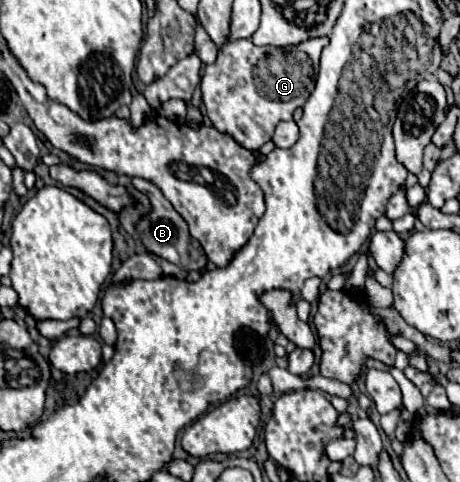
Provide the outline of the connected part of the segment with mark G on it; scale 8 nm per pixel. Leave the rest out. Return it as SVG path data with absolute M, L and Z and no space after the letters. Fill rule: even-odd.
M309 38L301 42L299 46L287 46L287 48L277 48L277 46L259 46L265 48L265 54L257 60L255 64L255 44L251 40L239 40L239 42L225 42L219 50L219 56L213 64L205 66L203 78L201 78L201 92L203 92L203 102L207 106L207 116L213 122L213 126L219 132L225 132L235 138L237 144L241 144L247 150L259 150L265 142L271 140L275 126L281 120L291 120L293 110L297 106L303 106L307 96L315 88L315 78L319 72L319 56L323 46L329 44L329 38Z

